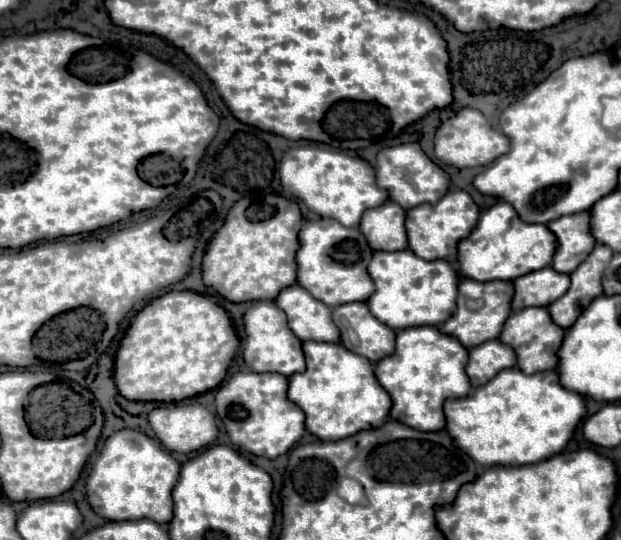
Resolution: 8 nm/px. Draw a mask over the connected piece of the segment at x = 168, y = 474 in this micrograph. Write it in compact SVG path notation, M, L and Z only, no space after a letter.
M120 429L104 441L86 481L86 495L92 509L108 521L152 519L156 523L170 523L174 505L172 487L178 473L180 463L160 443L140 431Z

